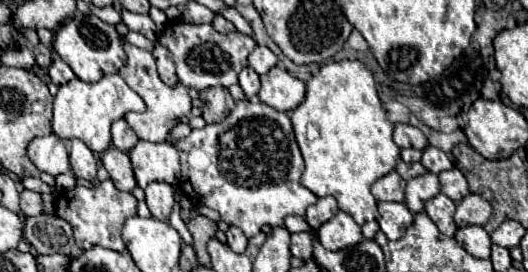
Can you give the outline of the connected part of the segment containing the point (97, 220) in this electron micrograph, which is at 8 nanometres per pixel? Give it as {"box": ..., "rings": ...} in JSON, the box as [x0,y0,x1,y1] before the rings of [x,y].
{"box":[55,180,137,252],"rings":[[[105,180],[97,188],[85,188],[85,186],[77,184],[75,188],[61,192],[57,198],[55,210],[57,210],[57,216],[61,216],[63,220],[67,220],[73,226],[75,242],[81,250],[89,250],[93,246],[103,246],[103,248],[109,248],[115,252],[125,252],[121,228],[129,216],[137,214],[137,200],[133,194],[117,190],[111,180]]]}

